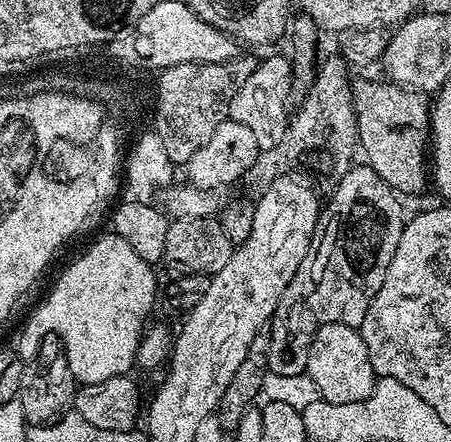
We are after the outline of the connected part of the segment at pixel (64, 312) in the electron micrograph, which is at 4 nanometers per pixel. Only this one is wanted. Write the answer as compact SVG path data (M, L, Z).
M105 232L85 254L80 254L60 274L60 279L52 286L48 299L33 312L24 326L24 332L29 342L36 346L40 337L47 330L55 330L58 337L64 341L63 357L70 364L70 372L77 383L98 384L102 380L110 380L110 376L128 374L136 366L136 353L140 347L148 317L152 314L152 305L158 302L158 282L153 267L126 240L116 234Z

